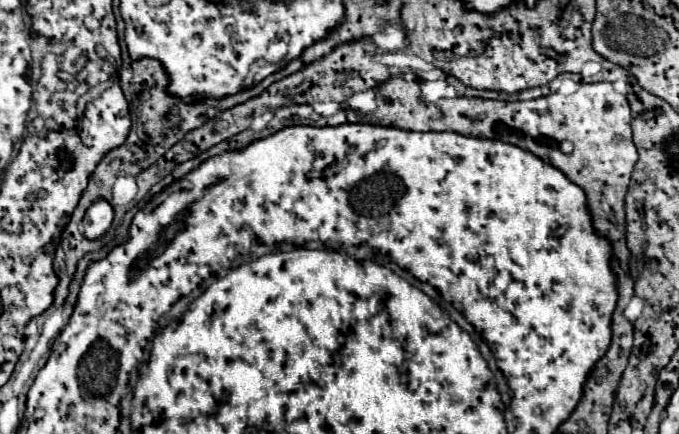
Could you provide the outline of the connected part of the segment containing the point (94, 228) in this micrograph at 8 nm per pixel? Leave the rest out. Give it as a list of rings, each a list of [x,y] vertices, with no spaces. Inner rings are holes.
[[[97,199],[85,213],[83,235],[91,241],[99,239],[111,227],[111,221],[113,221],[113,207],[107,201]]]

